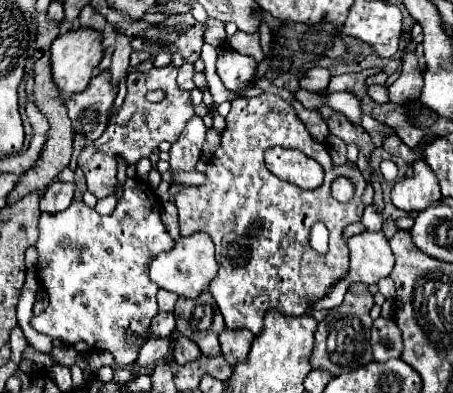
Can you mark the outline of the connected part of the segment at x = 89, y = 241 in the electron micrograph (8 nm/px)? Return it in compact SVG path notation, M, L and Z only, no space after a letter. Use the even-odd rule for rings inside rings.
M126 178L124 194L116 208L108 216L100 216L94 208L86 206L82 200L74 200L64 212L42 214L40 216L40 236L36 242L38 250L38 270L36 276L48 292L48 306L42 314L32 316L32 326L66 344L84 342L90 348L108 350L118 366L132 364L138 356L140 346L148 338L150 322L158 312L156 292L158 286L148 278L148 266L158 256L160 250L170 250L174 240L170 238L166 226L160 218L160 200L154 190L136 178ZM128 332L136 334L140 342L128 342Z

